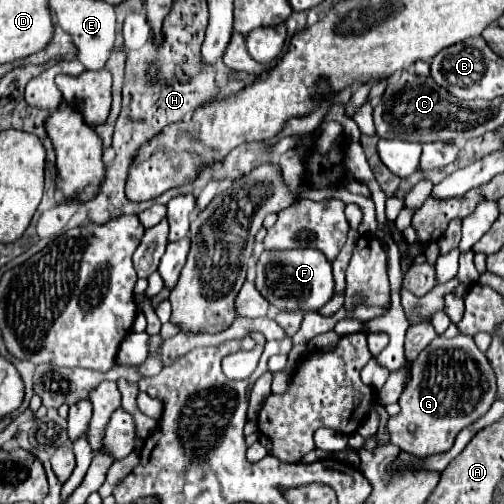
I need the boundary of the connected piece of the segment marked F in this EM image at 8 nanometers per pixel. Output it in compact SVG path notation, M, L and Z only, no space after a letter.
M318 249L266 251L256 265L256 289L280 311L318 311L334 295L332 265Z

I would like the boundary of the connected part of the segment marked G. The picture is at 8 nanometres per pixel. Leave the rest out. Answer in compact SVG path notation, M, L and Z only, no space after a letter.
M458 335L454 339L436 337L412 363L412 379L408 387L400 395L400 413L388 419L390 429L390 443L398 445L402 451L416 455L416 457L428 457L434 453L444 453L454 445L456 435L472 425L476 419L480 419L490 405L496 399L496 377L490 361L486 355L476 347L472 337Z

